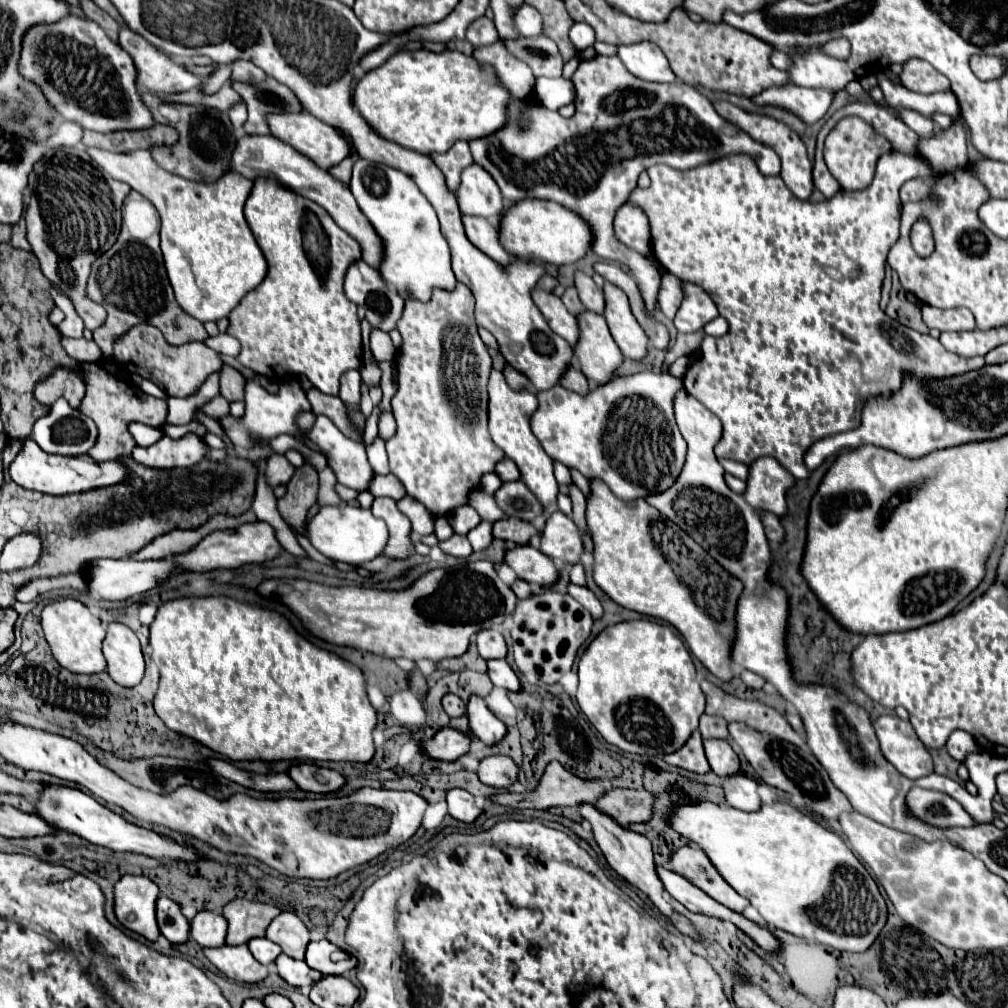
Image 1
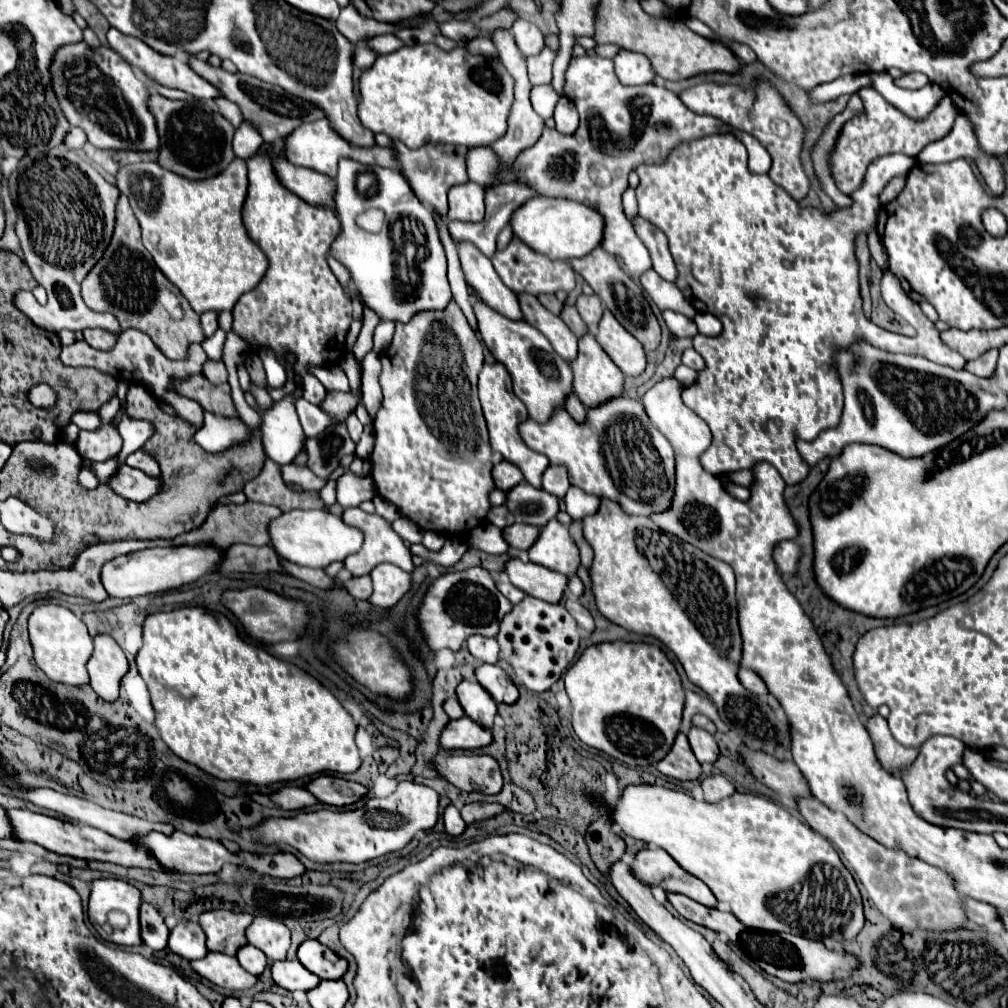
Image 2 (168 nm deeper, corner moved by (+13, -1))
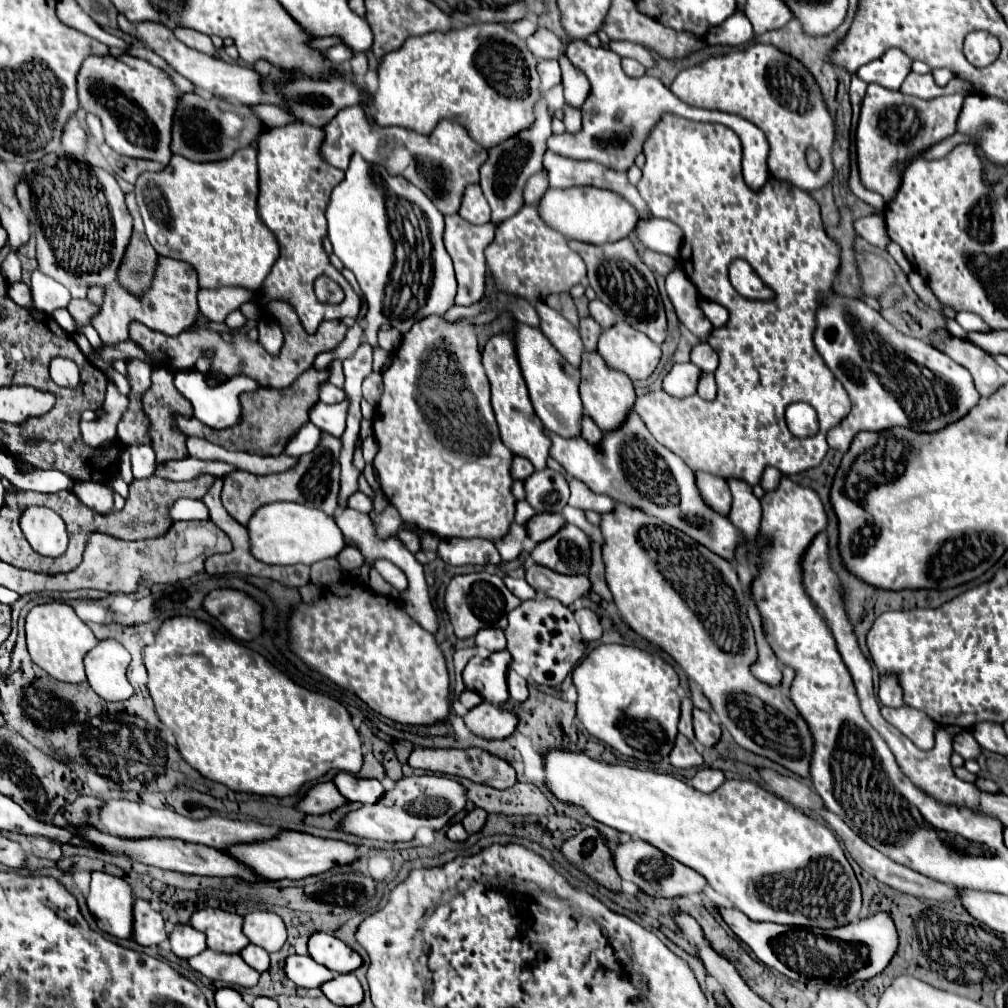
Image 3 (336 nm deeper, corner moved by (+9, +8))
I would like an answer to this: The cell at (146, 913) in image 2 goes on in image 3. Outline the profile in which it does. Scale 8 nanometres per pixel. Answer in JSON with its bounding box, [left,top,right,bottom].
[132,898,168,946]

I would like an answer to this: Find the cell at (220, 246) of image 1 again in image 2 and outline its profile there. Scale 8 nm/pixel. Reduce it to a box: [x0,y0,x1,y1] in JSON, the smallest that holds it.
[116,159,268,313]

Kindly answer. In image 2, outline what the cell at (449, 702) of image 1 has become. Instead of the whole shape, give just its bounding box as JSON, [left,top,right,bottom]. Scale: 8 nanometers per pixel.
[444,699,464,719]

